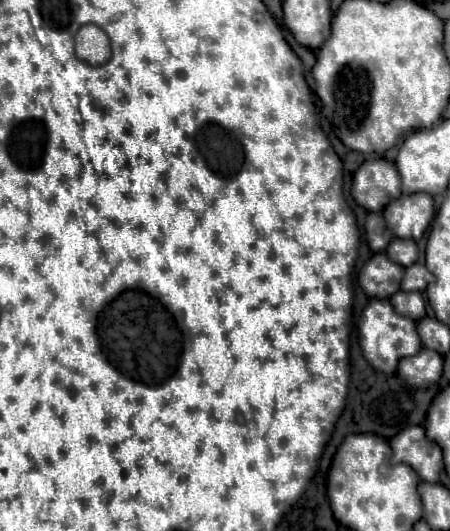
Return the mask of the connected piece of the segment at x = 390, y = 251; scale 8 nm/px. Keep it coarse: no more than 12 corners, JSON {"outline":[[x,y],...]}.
{"outline":[[393,238],[387,256],[401,266],[417,262],[413,240]]}

